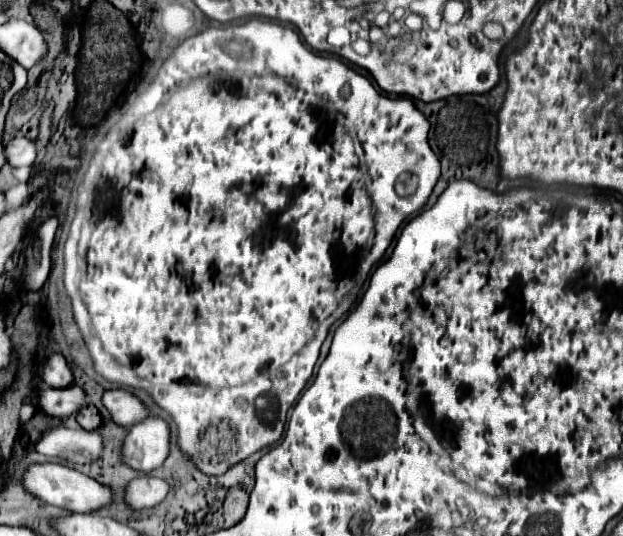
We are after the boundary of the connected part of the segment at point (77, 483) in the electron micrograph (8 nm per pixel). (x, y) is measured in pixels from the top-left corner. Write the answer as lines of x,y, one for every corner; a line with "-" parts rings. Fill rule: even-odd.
31,463
31,465
27,465
23,471
23,477
21,477
21,485
33,497
37,497
49,505
61,507
65,511
71,511
71,513
91,513
93,509
105,507
111,501
109,487
101,487
95,479
87,477
85,473
81,473
77,469
69,469
67,465
61,465
61,463

